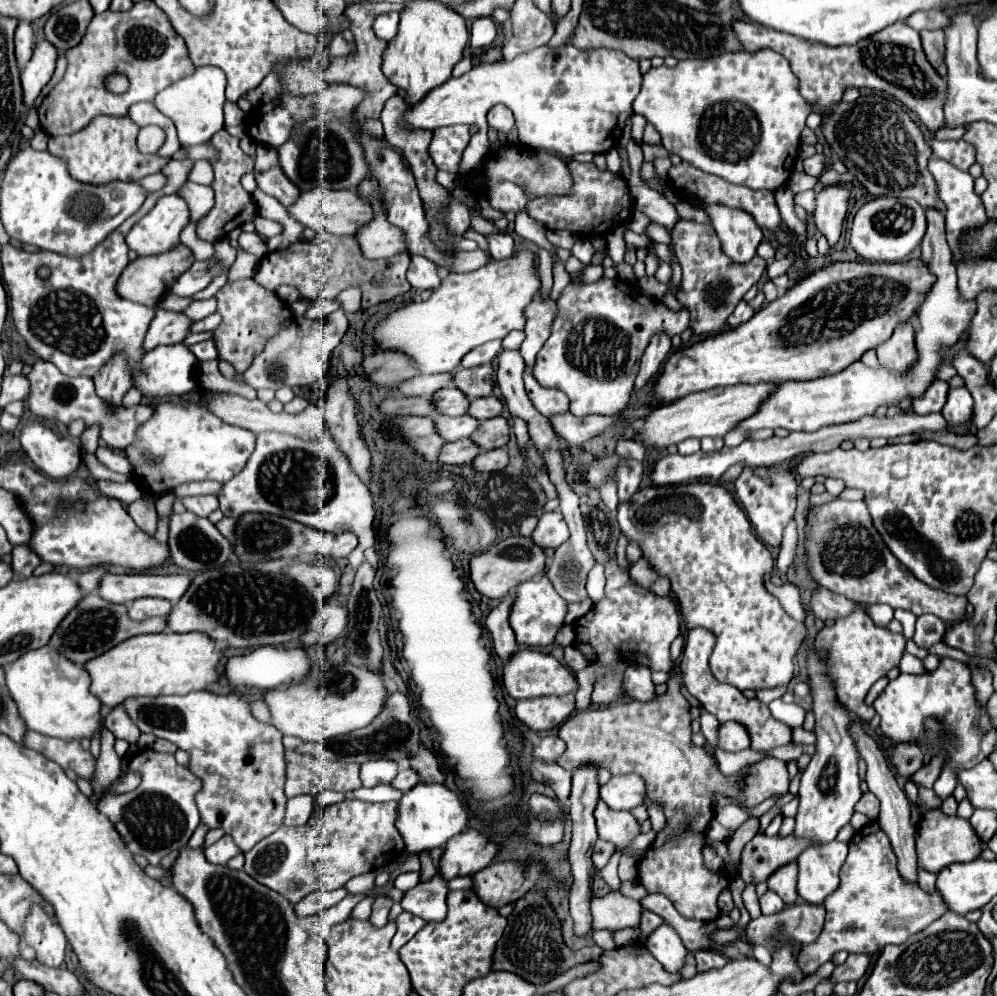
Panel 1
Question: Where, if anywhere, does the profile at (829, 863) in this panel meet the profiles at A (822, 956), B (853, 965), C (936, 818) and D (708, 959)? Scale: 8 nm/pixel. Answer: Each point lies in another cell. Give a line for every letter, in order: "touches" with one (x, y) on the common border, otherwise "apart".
A: touches (838, 875)
B: apart
C: apart
D: apart

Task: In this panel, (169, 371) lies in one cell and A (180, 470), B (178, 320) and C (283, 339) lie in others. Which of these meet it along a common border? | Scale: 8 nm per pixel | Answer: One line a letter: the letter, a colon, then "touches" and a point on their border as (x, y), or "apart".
A: touches (173, 397)
B: touches (164, 344)
C: apart

